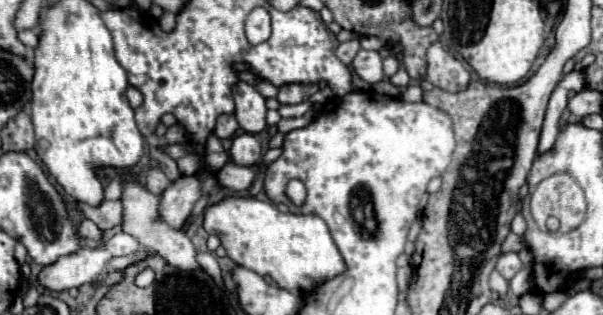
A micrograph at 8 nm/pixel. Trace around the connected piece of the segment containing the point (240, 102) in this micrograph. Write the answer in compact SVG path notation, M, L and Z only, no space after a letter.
M238 81L232 87L234 97L234 117L238 125L248 133L260 133L266 127L266 103L264 97L246 81Z

